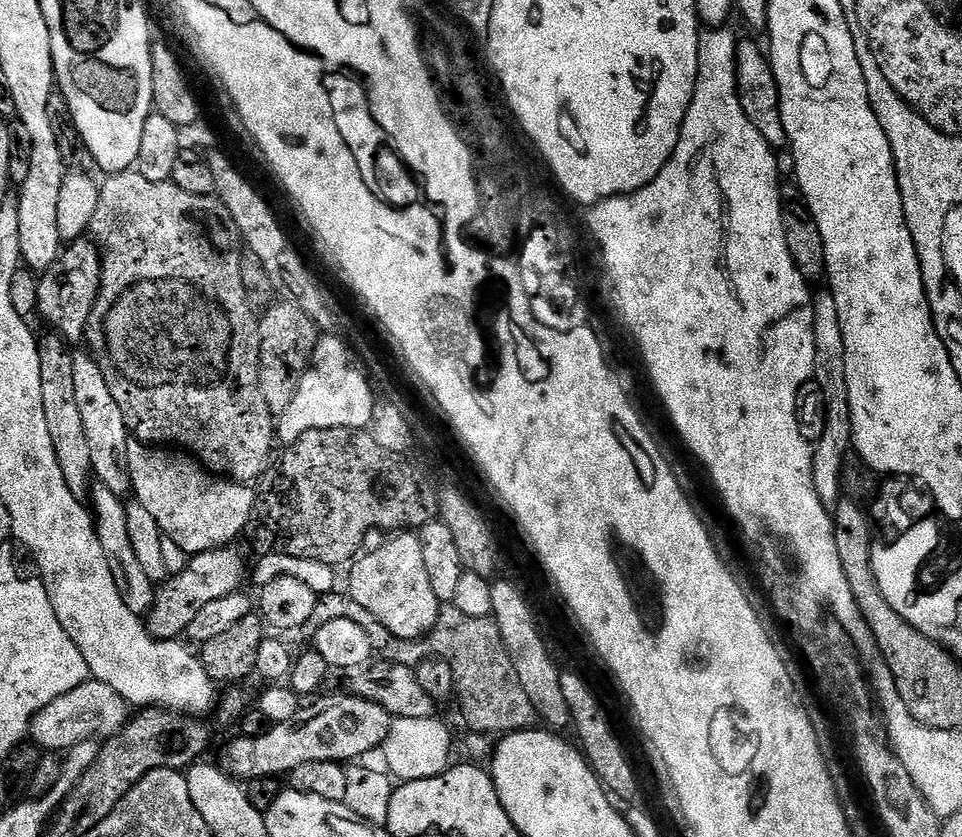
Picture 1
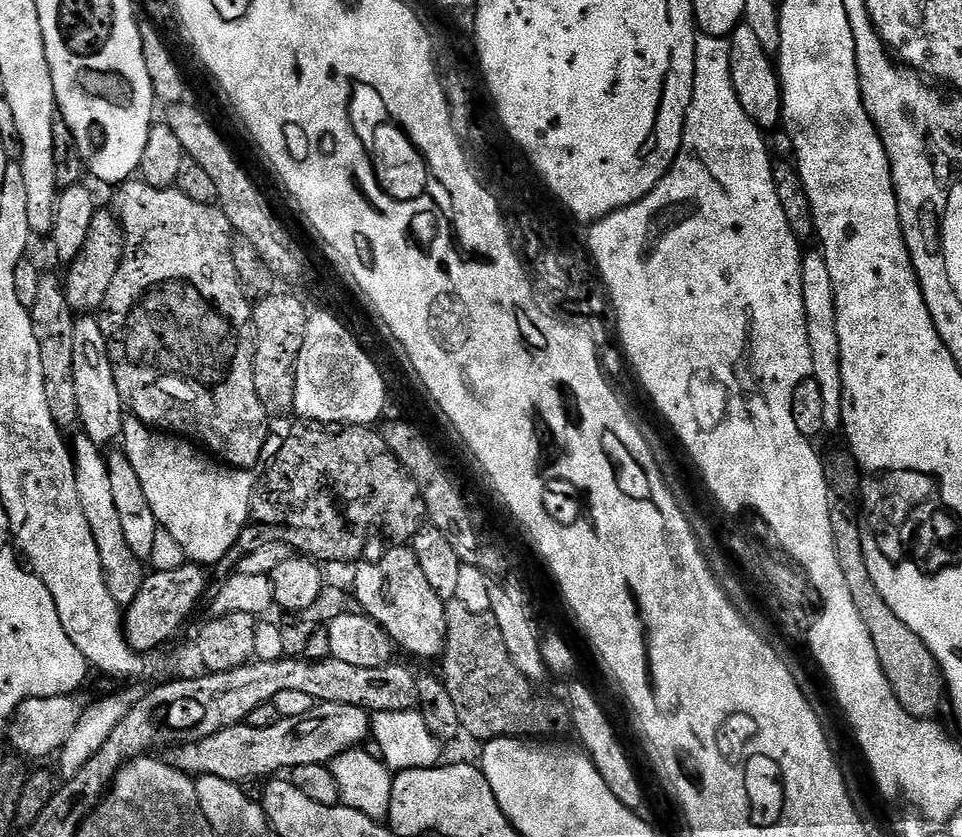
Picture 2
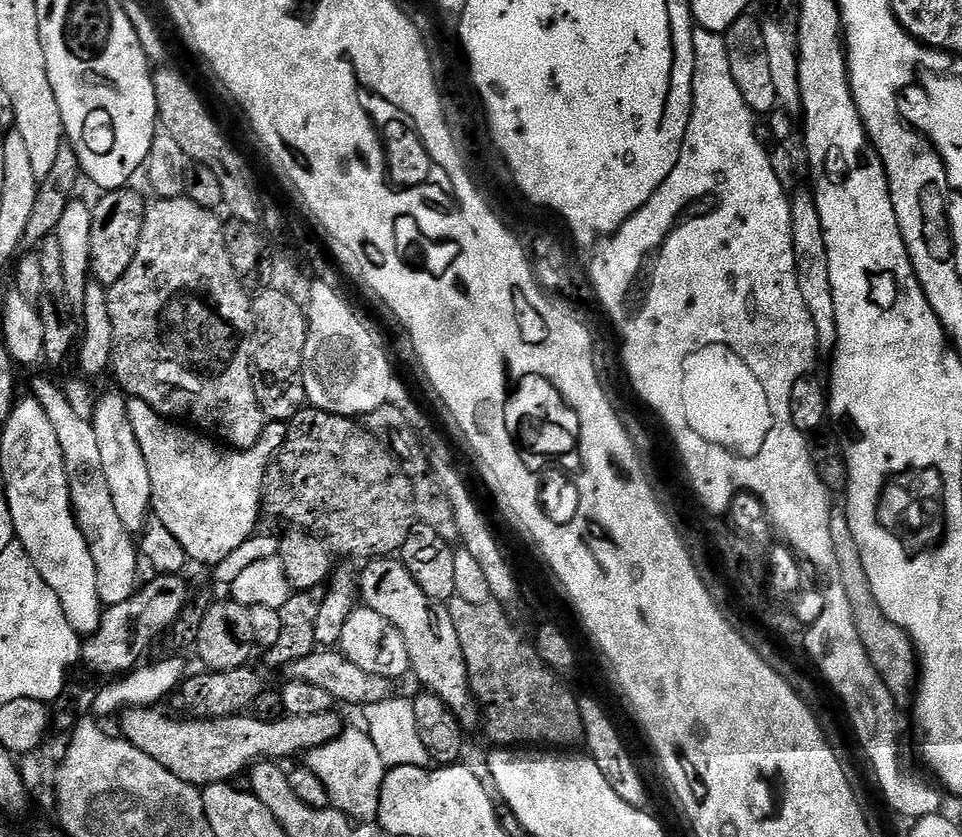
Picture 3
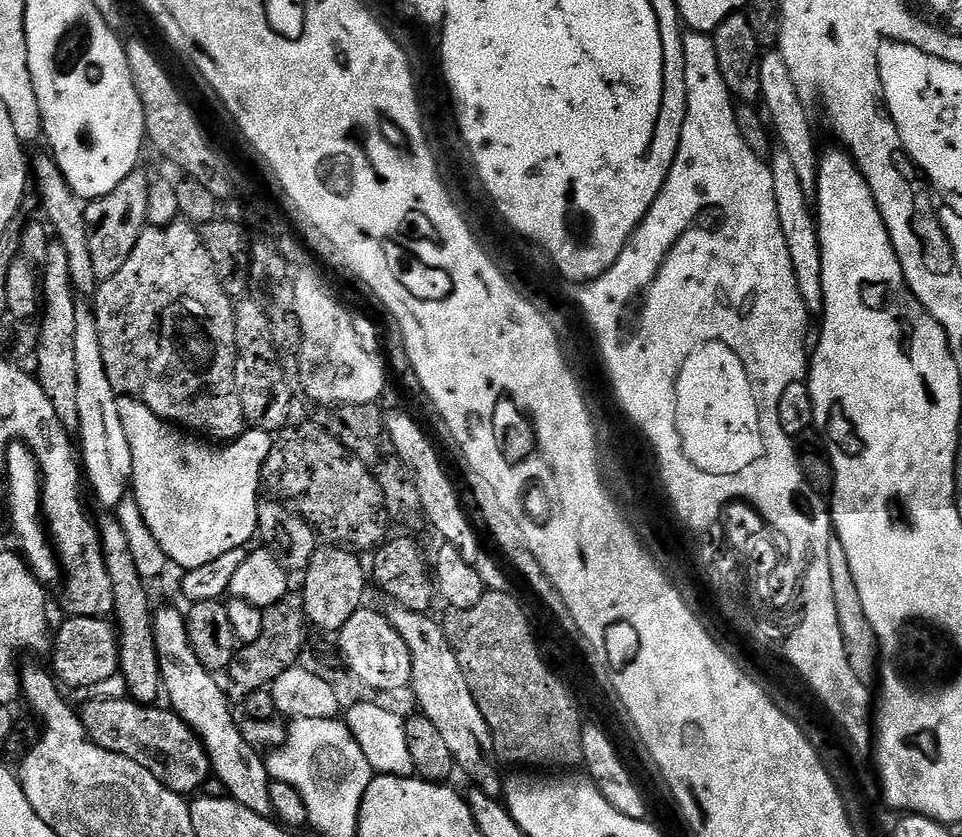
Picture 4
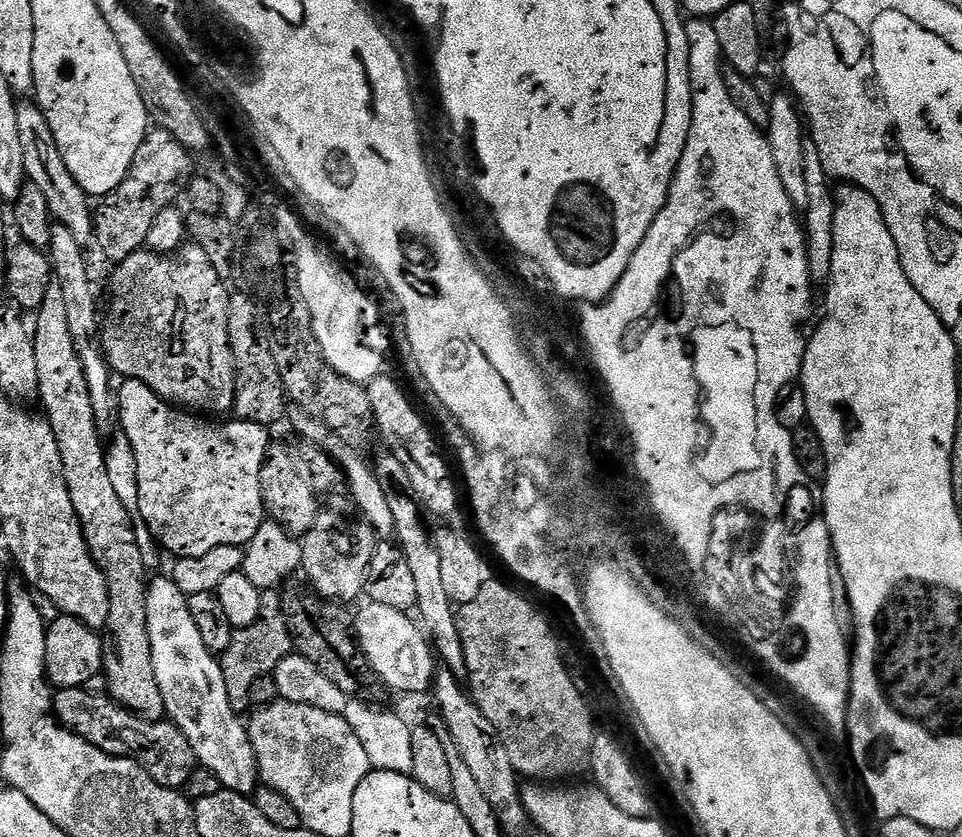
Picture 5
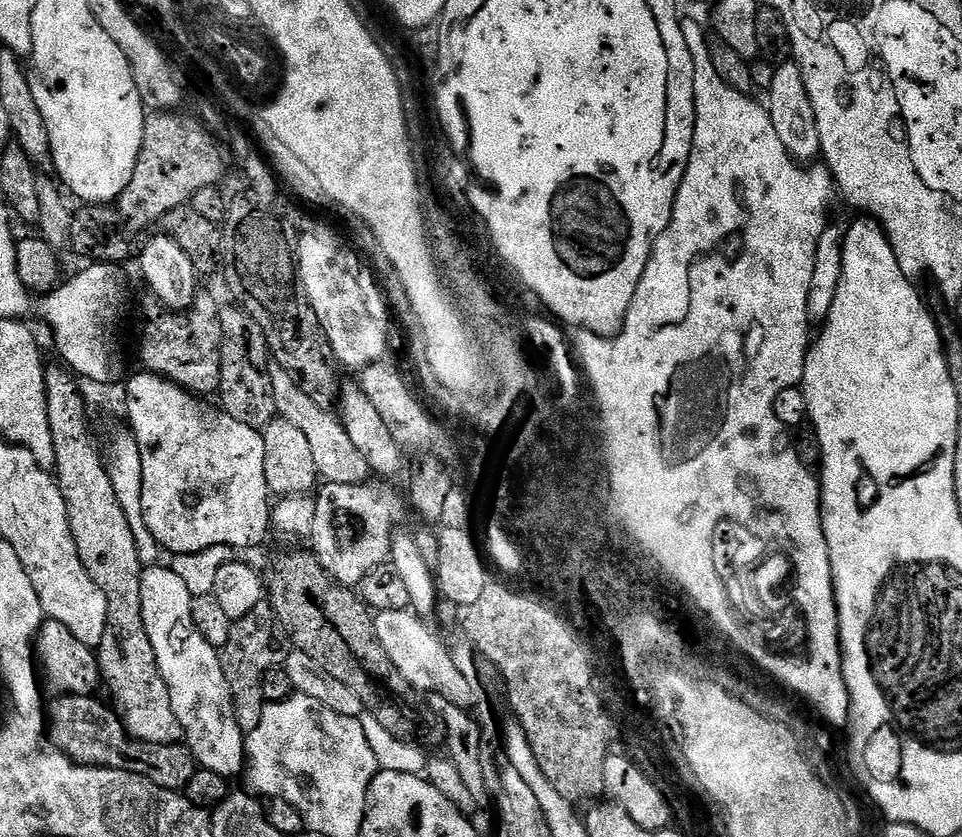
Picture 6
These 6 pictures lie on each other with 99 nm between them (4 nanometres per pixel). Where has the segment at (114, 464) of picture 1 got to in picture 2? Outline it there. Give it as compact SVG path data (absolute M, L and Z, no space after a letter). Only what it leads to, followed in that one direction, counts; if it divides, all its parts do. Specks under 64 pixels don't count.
M90 314L77 317L73 332L73 369L76 387L76 404L78 422L83 426L83 435L101 448L121 437L121 428L126 415L118 394L118 386L114 381L113 364L110 362L109 351L106 349L106 338L102 334L99 319Z

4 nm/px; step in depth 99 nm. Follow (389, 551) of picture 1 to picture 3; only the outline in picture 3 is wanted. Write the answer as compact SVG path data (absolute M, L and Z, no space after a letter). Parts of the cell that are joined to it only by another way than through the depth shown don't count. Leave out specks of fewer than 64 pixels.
M396 558L372 559L363 565L364 573L358 576L358 596L362 601L363 607L374 610L374 614L382 614L382 618L390 621L402 634L402 642L406 642L408 651L408 666L411 675L417 676L424 683L423 687L427 691L434 693L446 706L454 713L456 719L460 721L460 727L471 730L472 727L479 725L482 720L481 713L478 711L476 698L472 694L472 688L468 685L468 671L466 670L466 658L462 654L462 642L458 642L458 630L454 630L454 622L450 618L447 607L443 603L432 600L414 582L410 570L400 563Z

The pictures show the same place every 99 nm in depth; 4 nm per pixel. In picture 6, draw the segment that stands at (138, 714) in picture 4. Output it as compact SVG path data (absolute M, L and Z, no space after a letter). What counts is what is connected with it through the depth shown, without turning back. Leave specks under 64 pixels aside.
M95 695L90 696L64 696L56 698L50 704L50 740L60 751L72 757L77 764L89 764L91 768L121 768L127 772L133 772L144 776L147 780L153 780L158 787L171 792L180 792L187 789L190 778L198 770L196 760L192 752L183 743L178 744L144 744L141 740L133 740L128 731L122 726L115 711L107 703L96 700Z

